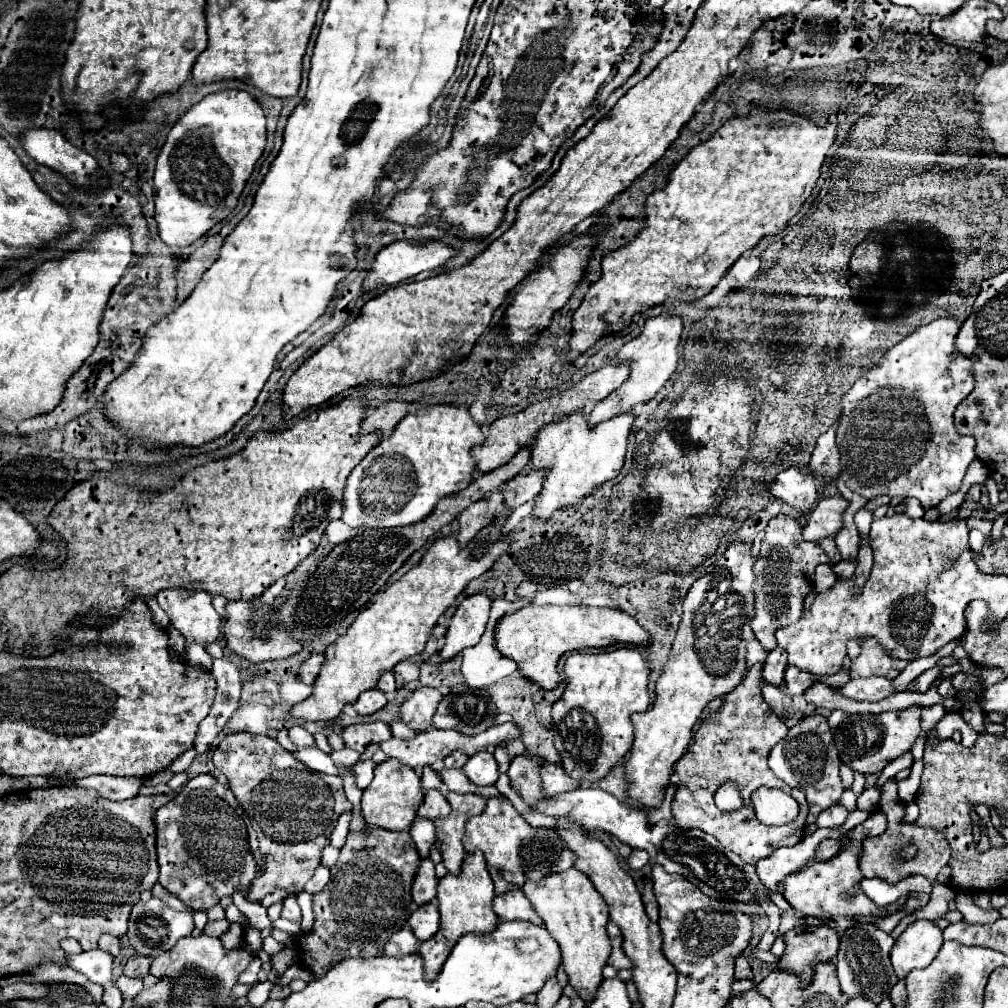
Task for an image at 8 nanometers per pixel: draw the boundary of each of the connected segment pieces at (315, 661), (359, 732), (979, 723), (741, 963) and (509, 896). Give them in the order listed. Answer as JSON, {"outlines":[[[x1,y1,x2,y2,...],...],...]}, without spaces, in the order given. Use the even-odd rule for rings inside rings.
{"outlines":[[[314,654,314,656,310,656,310,658,298,668,296,674,300,676,300,680,302,680,304,684,314,684,314,680,316,680,316,676,318,676,318,672,320,672,322,662,324,662,324,654]],[[370,722,370,724,356,724,356,726,344,728,342,738,348,748,356,752,364,752,368,744,380,744,392,738,392,732,390,732,390,726,384,722]],[[966,702,962,706,962,718,966,720,966,724,970,724,978,734,984,732,984,710,980,706,980,702]],[[738,956,736,958,736,980,738,978,748,978,748,980,754,980,754,974,750,970,750,964,744,956]],[[512,890,494,898,494,912,500,920,528,920,532,924,544,924,544,920,534,912,530,900,522,890]]]}

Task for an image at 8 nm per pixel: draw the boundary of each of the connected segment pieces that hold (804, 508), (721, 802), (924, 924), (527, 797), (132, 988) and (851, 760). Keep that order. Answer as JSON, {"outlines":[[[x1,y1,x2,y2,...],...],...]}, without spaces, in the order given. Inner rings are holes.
{"outlines":[[[788,468,780,472,776,482,770,486,774,498,784,500,786,504,794,506,802,514,808,514,816,502,816,478,808,470]],[[724,784,718,792,716,792,716,796,714,796,714,800,716,800,716,804,718,804,718,808,720,810,738,810,742,804,742,798,740,798,740,794,738,794,738,790,736,790,736,786,734,784]],[[916,920,894,942,890,952,892,966,898,978,906,978,914,968,926,968,942,946,942,930,928,920]],[[528,756,528,758,514,758,508,768,510,786,514,792,528,804,534,806,538,800,542,800,542,786,540,786,540,760]],[[120,976,116,980,116,988,122,992,122,998,134,998,144,986,142,986,142,980,128,978,128,976]],[[910,706,900,712,882,714,850,714,834,730,834,744,840,752,840,760,854,772,860,774,880,774,882,768,908,752,920,734,920,712,922,706]]]}

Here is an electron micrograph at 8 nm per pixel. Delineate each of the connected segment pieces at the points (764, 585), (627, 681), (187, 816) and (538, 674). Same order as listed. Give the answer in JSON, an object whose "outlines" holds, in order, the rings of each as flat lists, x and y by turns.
{"outlines":[[[776,516,768,522,756,562,756,604,754,618,750,620,750,628,766,652,772,652,776,648,776,630,796,624,796,620,802,618,804,598,814,590,814,570,818,564,824,564,828,560,830,558,816,542,806,542,802,538,802,526,796,520,788,516]],[[618,648,614,652,588,654,574,652,566,658,564,674,568,686,562,698,552,706,554,746,562,758,564,770,578,782,602,780,612,766,620,764,634,742,630,714,648,710,648,666,636,648]],[[200,774,188,780,174,798,156,812,156,850,158,850,158,864,160,864,160,884,180,898,190,910,208,912,212,906,220,902,222,896,232,896,234,892,248,894,252,880,256,878,258,864,248,846,248,832,242,818,242,808,232,794,230,786,222,780,216,780,208,774]],[[528,604,518,612,504,616,496,630,498,650,512,658,522,674,536,682,544,690,554,690,562,680,558,676,558,660,562,654,584,648,606,648,612,644,634,644,648,646,652,640,648,632,626,612,614,608,592,608,592,606,536,606]]]}

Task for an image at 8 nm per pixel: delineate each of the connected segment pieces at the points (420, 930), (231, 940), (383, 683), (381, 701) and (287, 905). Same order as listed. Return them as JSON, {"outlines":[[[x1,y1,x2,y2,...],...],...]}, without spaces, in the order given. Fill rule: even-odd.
{"outlines":[[[436,902,424,904,416,912,412,912,408,924,420,942,430,940,440,928,440,912,438,912]],[[232,924,230,930,224,936,220,936,220,940,222,940,224,948,232,950,232,948,240,948,242,946,242,940,244,940,242,936,244,936,244,930,240,928,240,924]],[[386,672,380,676,378,680,378,688,384,692,384,694,392,694,396,690,396,682,394,682,394,674,392,672]],[[372,688,372,690,366,690,358,696,358,700,354,702,354,708,360,716,368,716,368,714,374,714,380,708,384,708,386,702,388,702,386,696,378,688]],[[288,896,288,898,284,900,282,918,286,918,286,920,292,920,292,922,298,922,298,920,302,918,302,914,300,914,300,906,296,904,296,898,294,898,294,896]]]}

